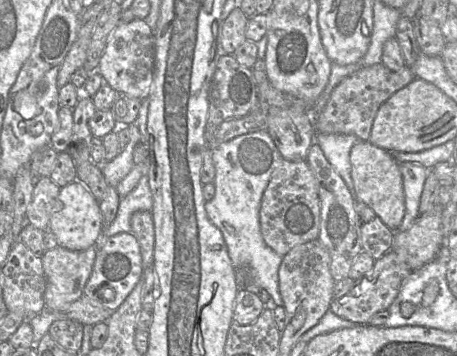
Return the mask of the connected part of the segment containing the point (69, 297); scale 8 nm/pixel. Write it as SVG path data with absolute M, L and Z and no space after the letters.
M102 234L84 251L70 251L57 246L44 252L41 259L46 276L45 309L70 306L83 295L101 239Z

